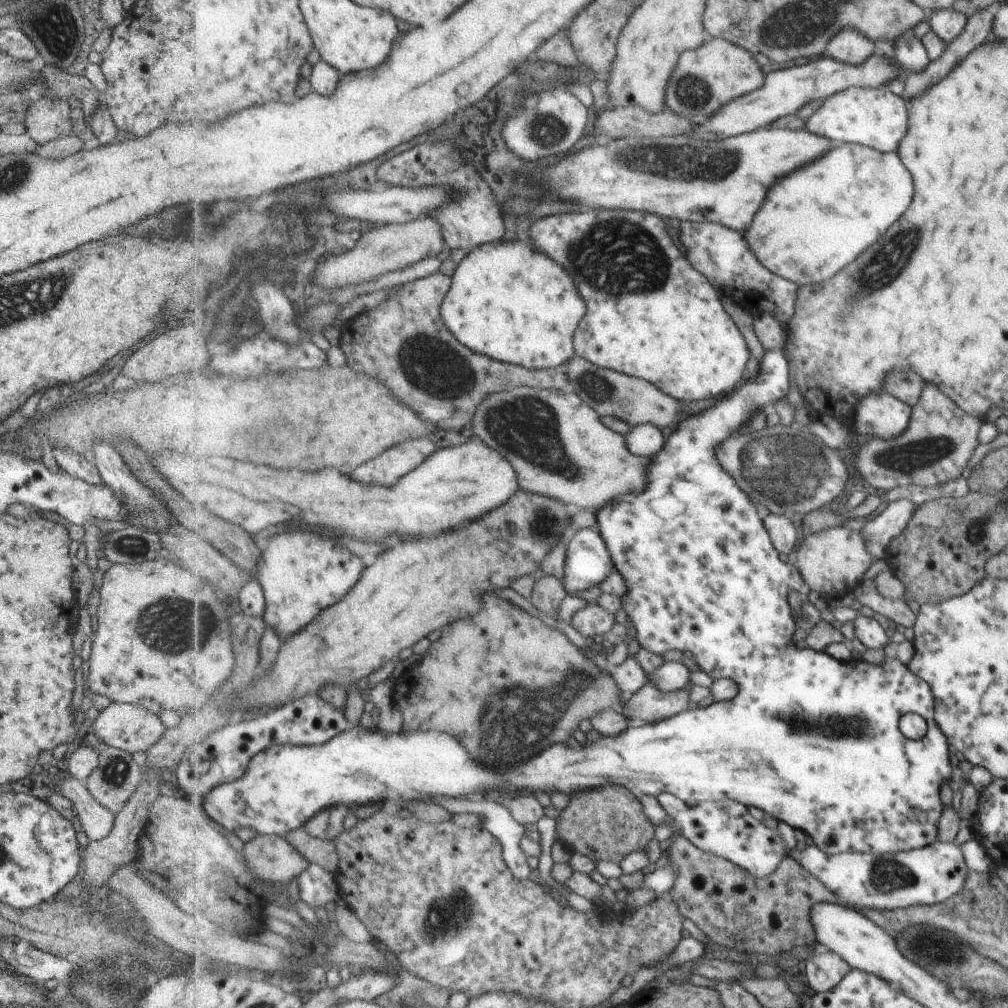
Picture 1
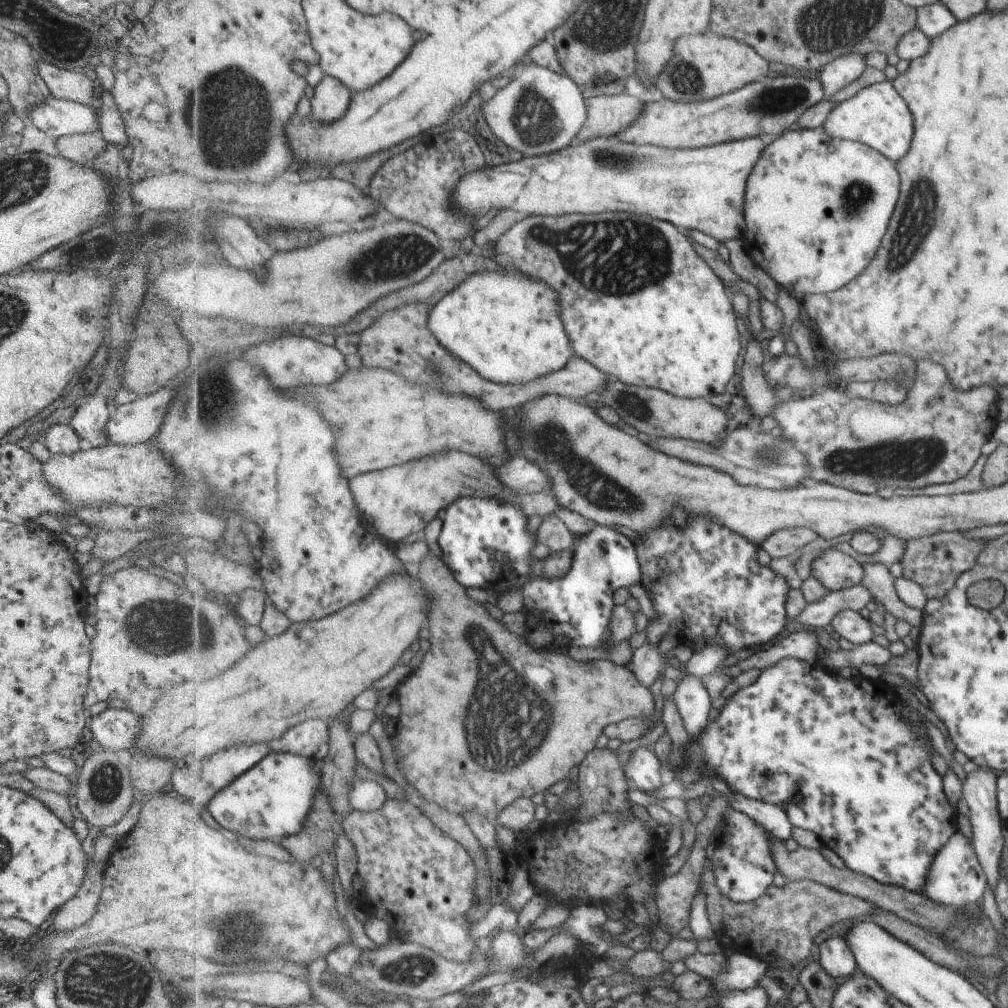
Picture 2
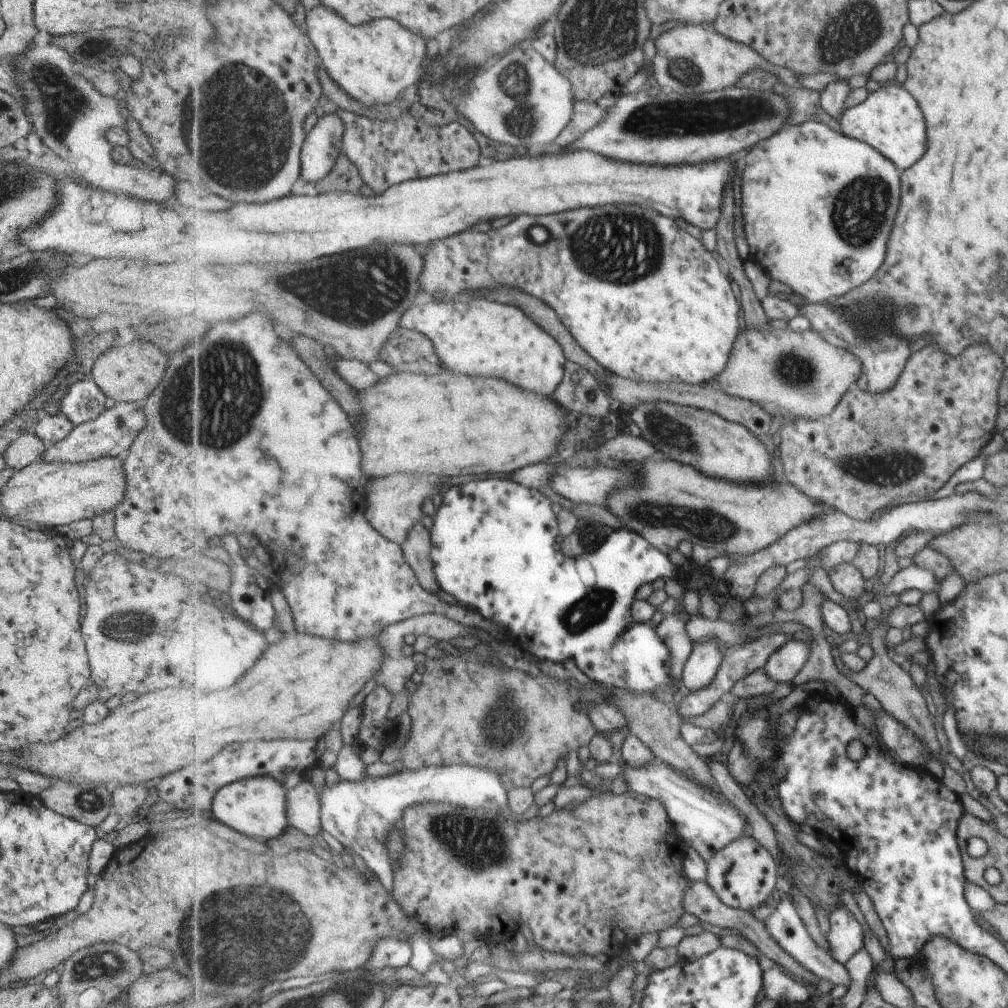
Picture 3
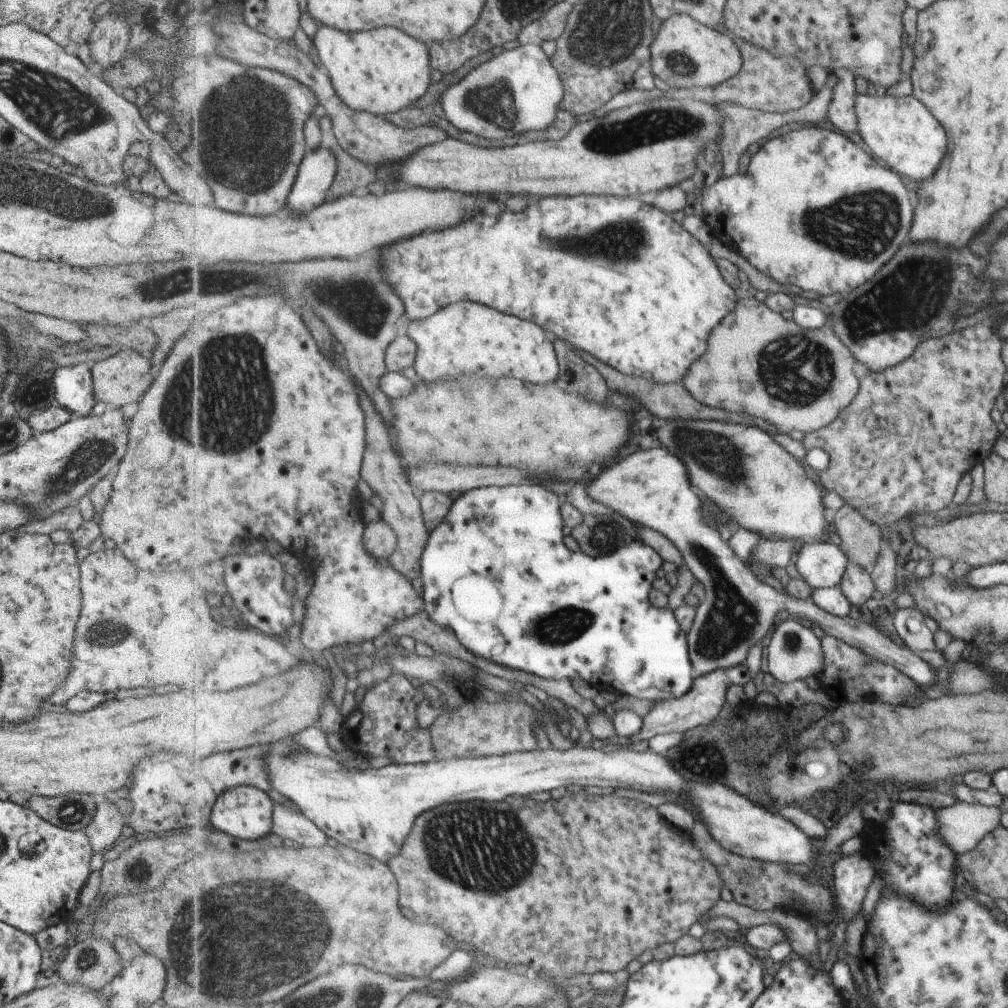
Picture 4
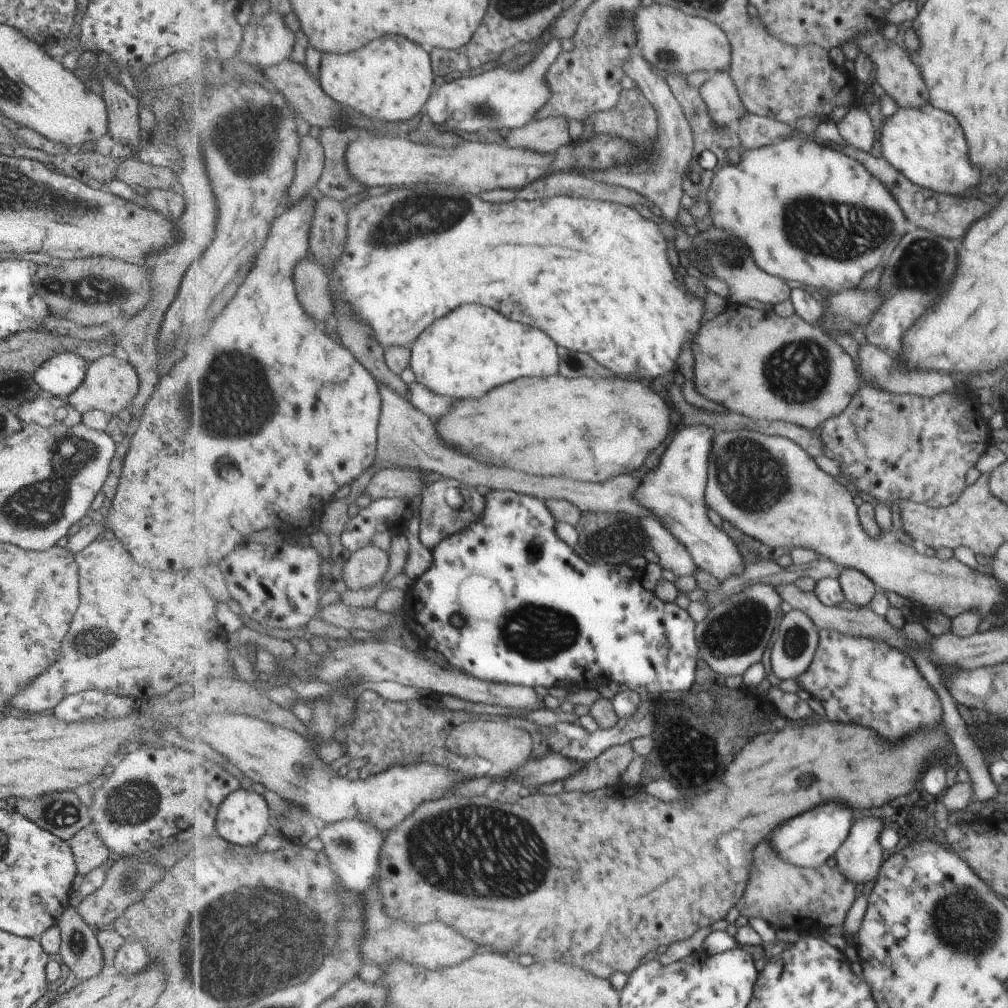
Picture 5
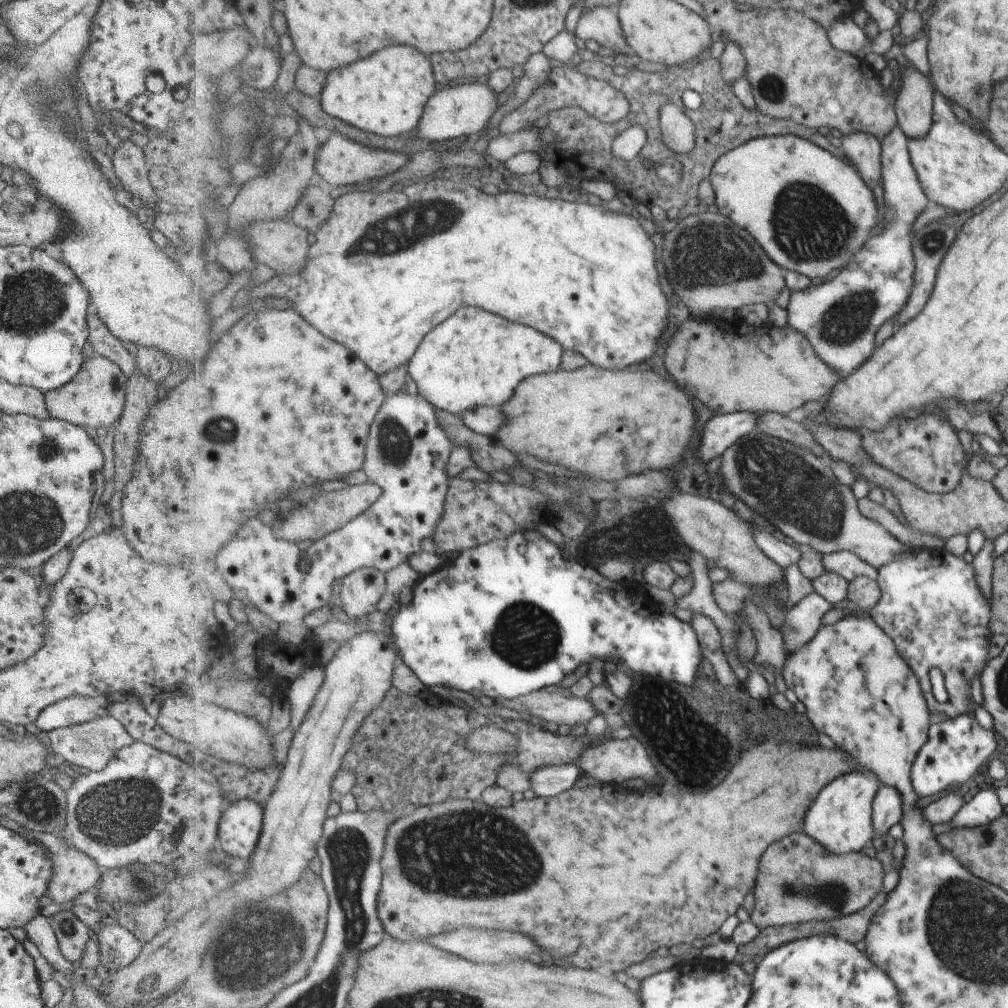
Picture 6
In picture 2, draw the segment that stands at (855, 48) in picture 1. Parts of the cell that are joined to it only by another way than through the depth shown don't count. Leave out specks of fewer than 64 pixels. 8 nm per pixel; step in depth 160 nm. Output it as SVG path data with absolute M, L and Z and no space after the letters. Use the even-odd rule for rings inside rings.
M856 52L839 55L834 58L831 64L825 65L820 76L826 87L827 98L845 88L845 85L855 82L855 79L863 72L865 67L864 55L856 54Z

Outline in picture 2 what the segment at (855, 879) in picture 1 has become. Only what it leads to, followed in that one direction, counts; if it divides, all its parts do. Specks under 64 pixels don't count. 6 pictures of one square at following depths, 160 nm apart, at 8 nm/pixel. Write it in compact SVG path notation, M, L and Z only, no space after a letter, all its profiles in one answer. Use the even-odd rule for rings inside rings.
M957 830L951 840L947 842L947 846L935 856L933 864L930 866L929 877L926 878L926 885L922 886L920 897L935 903L949 907L961 907L975 903L975 900L981 898L983 886L985 886L985 871L976 854L973 854L972 846L969 846L969 841L965 838L961 831Z

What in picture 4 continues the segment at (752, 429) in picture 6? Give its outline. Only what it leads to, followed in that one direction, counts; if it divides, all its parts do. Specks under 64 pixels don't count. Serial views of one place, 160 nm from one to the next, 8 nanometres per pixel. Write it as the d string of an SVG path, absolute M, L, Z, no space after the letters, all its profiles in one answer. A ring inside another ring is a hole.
M655 448L655 450L649 450L649 452L635 452L635 454L631 454L631 458L627 456L627 458L619 460L617 464L605 468L589 484L586 493L591 499L600 502L607 508L611 508L615 513L619 513L627 519L631 518L630 521L633 523L645 524L650 529L658 530L662 535L669 538L681 551L682 557L693 571L693 574L704 585L705 597L698 607L692 631L688 634L690 655L696 675L706 675L719 669L730 669L745 663L745 656L747 656L749 646L755 646L755 644L759 646L765 634L773 633L772 624L775 616L781 610L787 610L792 618L802 617L811 623L816 623L825 634L843 639L843 642L857 647L869 656L873 656L875 660L890 664L904 675L913 678L915 683L919 682L919 684L927 686L927 684L931 684L935 680L934 668L918 658L911 649L900 648L887 637L884 637L884 634L880 633L879 629L867 622L867 618L853 618L853 616L848 615L846 617L835 616L819 608L813 600L797 600L789 594L781 594L781 592L777 592L776 588L759 581L757 579L758 574L754 572L755 570L750 570L747 562L739 560L735 556L735 552L731 550L731 546L721 540L719 532L703 520L703 516L701 516L703 514L701 512L701 498L689 486L689 474L687 474L683 462L677 456L673 456L669 450Z

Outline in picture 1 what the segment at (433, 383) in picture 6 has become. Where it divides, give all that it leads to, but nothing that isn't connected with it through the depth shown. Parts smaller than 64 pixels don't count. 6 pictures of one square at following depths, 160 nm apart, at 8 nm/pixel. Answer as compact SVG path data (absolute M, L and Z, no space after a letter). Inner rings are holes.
M530 238L511 239L471 250L456 266L452 287L442 303L442 315L453 334L476 353L527 369L562 368L577 355L575 333L587 312L587 304L571 274L531 244Z

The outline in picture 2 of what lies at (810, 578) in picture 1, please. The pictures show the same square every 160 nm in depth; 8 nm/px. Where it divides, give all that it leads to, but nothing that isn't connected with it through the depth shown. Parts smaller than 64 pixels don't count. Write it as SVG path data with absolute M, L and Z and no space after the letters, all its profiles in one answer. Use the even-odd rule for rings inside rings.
M829 547L811 563L811 574L829 591L840 591L859 585L862 566L839 548Z

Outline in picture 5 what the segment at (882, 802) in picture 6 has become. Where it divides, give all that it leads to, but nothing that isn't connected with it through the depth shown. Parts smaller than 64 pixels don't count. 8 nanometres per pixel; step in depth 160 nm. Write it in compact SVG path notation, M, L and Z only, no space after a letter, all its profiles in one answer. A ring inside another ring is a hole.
M867 818L863 822L855 822L855 830L851 832L851 838L847 838L843 850L835 856L839 862L839 870L851 878L855 884L863 884L867 880L873 880L879 864L881 864L881 848L877 844L881 822L875 818Z

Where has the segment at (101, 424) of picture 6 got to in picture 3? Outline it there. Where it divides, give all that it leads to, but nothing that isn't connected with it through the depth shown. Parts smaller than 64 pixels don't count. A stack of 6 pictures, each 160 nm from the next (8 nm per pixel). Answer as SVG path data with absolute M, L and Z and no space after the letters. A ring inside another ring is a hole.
M134 339L128 344L104 349L92 366L91 378L106 398L119 403L142 402L163 378L168 358L168 354L161 352L155 344Z

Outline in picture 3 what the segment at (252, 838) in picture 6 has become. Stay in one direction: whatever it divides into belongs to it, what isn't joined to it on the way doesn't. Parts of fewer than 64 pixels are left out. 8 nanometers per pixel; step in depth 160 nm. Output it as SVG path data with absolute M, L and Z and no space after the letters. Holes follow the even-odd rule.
M245 778L219 790L209 819L219 827L226 825L255 839L271 841L282 836L290 826L287 818L289 792L290 790L275 778Z

